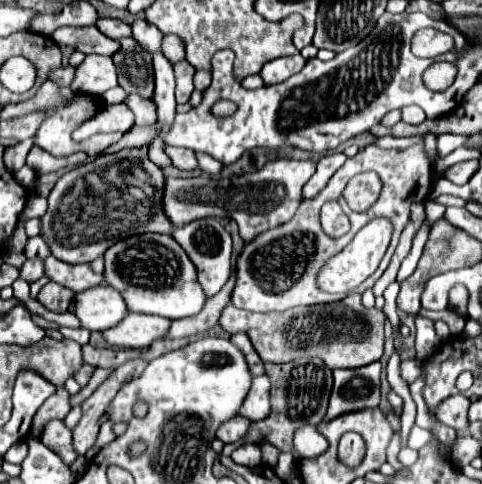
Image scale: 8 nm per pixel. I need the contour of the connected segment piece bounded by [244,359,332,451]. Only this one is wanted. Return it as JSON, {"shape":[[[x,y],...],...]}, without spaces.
{"shape":[[[296,359],[284,365],[266,363],[266,375],[272,379],[272,415],[264,421],[254,421],[244,443],[270,443],[280,451],[292,451],[294,431],[304,423],[318,423],[324,417],[332,389],[332,369],[320,359]]]}

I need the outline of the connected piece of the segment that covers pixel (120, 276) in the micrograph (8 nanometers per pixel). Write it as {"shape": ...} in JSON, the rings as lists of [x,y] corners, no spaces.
{"shape":[[[142,233],[128,237],[112,245],[112,251],[108,251],[104,259],[106,283],[124,295],[124,301],[132,313],[160,315],[176,321],[198,315],[206,303],[206,293],[198,283],[196,265],[172,235]]]}

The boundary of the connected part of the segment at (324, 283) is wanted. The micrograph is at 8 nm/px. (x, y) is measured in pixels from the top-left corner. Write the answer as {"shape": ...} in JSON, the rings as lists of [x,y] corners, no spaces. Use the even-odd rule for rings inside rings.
{"shape":[[[383,217],[372,219],[354,235],[354,239],[338,255],[328,259],[326,267],[322,267],[318,275],[318,285],[328,293],[348,293],[356,289],[362,281],[366,281],[378,269],[390,243],[393,230],[393,225],[388,219]]]}

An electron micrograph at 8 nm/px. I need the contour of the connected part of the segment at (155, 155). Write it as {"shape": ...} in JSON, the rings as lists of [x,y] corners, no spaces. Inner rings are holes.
{"shape":[[[158,137],[152,141],[148,155],[150,155],[150,159],[152,159],[158,167],[170,167],[170,165],[172,165],[170,157],[168,157],[168,155],[166,155],[166,151],[164,151],[164,143],[160,143],[160,139],[158,139]]]}

